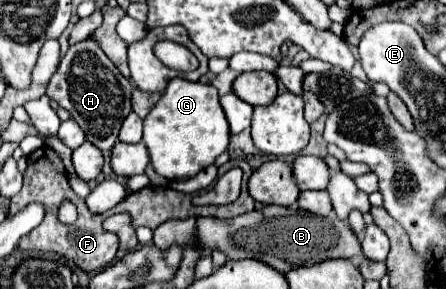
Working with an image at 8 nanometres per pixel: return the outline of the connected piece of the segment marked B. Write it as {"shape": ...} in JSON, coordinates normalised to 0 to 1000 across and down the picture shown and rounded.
{"shape":[[[587,709],[565,737],[529,758],[448,751],[439,758],[444,827],[457,869],[498,862],[511,896],[583,896],[628,945],[646,945],[673,917],[709,917],[731,896],[789,896],[812,882],[803,813],[758,751],[713,751],[668,716]]]}

